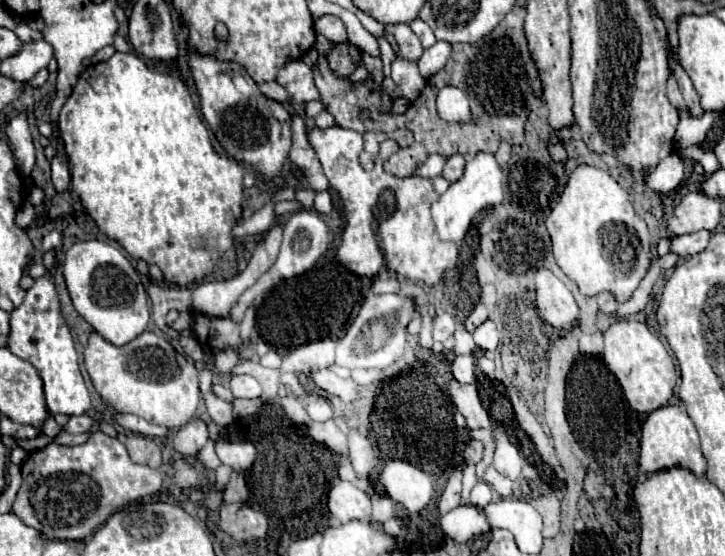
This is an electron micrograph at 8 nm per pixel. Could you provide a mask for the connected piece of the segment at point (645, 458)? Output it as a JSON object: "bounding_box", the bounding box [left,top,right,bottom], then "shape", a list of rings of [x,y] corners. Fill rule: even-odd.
{"bounding_box":[640,405,706,475],"shape":[[[664,405],[654,409],[644,425],[642,425],[642,439],[640,439],[640,469],[642,473],[652,473],[664,467],[682,465],[694,471],[696,475],[706,473],[706,459],[700,451],[700,439],[696,433],[696,427],[692,419],[688,417],[686,409],[682,405]]]}

